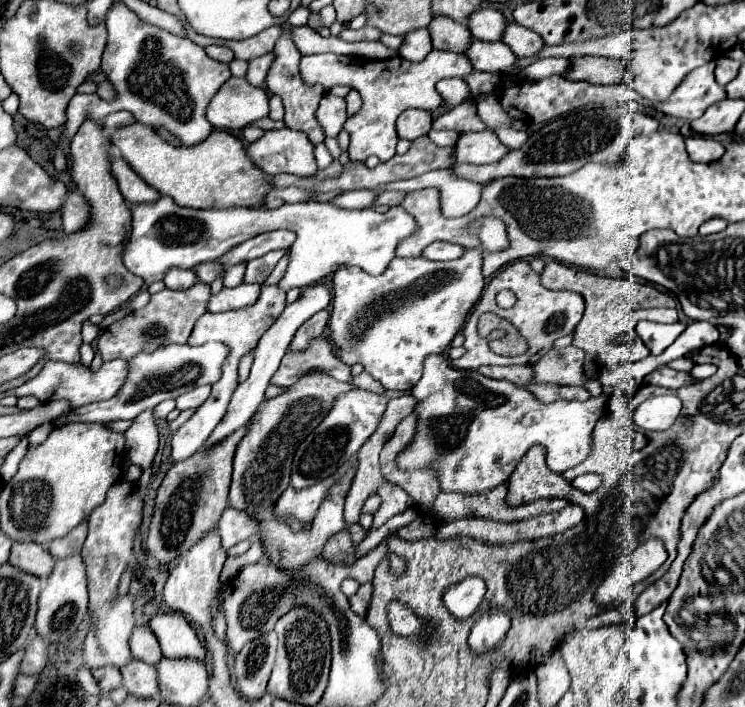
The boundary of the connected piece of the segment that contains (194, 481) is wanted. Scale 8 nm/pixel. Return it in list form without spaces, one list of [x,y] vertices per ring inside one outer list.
[[[248,424],[236,430],[232,436],[228,436],[228,440],[220,440],[220,444],[212,448],[212,452],[198,452],[188,460],[176,462],[166,472],[158,488],[154,518],[150,522],[150,532],[146,540],[148,554],[156,558],[160,564],[168,564],[180,554],[188,552],[192,544],[196,544],[212,528],[216,528],[224,508],[228,506],[232,458],[238,442],[246,436],[246,432],[248,432]]]

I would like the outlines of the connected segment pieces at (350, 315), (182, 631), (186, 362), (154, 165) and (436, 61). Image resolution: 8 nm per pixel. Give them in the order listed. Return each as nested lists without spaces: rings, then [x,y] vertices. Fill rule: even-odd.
[[[486,216],[484,218],[480,218],[475,220],[471,224],[468,225],[471,229],[472,233],[478,234],[482,248],[474,248],[474,250],[466,250],[466,254],[462,256],[462,258],[458,258],[458,260],[454,260],[454,262],[434,262],[434,260],[424,260],[424,258],[394,258],[392,262],[390,262],[390,266],[386,268],[386,272],[382,272],[380,276],[372,276],[372,274],[366,274],[364,270],[360,270],[360,268],[340,268],[338,272],[334,272],[334,280],[332,280],[332,286],[334,286],[334,302],[332,302],[332,314],[330,314],[330,342],[334,344],[334,348],[336,348],[336,354],[338,354],[338,358],[344,362],[344,364],[348,364],[348,366],[352,366],[352,364],[362,364],[364,366],[364,370],[370,374],[370,376],[374,376],[386,390],[402,390],[402,392],[408,392],[420,378],[422,378],[422,364],[424,364],[424,358],[426,356],[430,356],[430,354],[442,354],[448,346],[450,346],[450,342],[454,340],[454,336],[456,336],[456,332],[462,328],[462,324],[466,322],[466,316],[468,316],[468,312],[474,308],[474,304],[478,302],[478,298],[480,298],[480,294],[482,294],[482,288],[484,288],[484,276],[480,274],[480,270],[482,270],[482,252],[484,250],[490,250],[490,252],[496,252],[496,250],[506,250],[508,248],[508,234],[506,234],[506,228],[504,228],[504,222],[502,220],[496,220],[494,216]]]
[[[156,614],[148,626],[156,634],[166,658],[206,658],[202,642],[182,614]]]
[[[170,344],[160,346],[154,352],[140,352],[128,362],[128,378],[122,390],[106,400],[94,402],[80,408],[72,408],[70,414],[58,417],[55,422],[58,426],[70,422],[114,422],[114,420],[134,420],[140,412],[152,410],[160,402],[168,398],[178,398],[184,392],[194,390],[202,384],[214,384],[222,376],[222,364],[228,358],[226,344],[204,344],[204,346],[188,346],[188,344]]]
[[[140,122],[124,126],[112,134],[112,144],[126,158],[126,162],[160,194],[170,196],[176,204],[186,208],[262,208],[270,192],[264,184],[266,172],[260,172],[248,160],[246,146],[228,132],[214,130],[204,142],[196,146],[172,146],[162,140],[150,126]]]
[[[432,50],[422,62],[408,62],[400,56],[388,60],[362,60],[354,56],[338,56],[333,53],[302,56],[300,73],[308,85],[320,84],[324,90],[334,86],[349,86],[358,90],[364,104],[358,114],[346,120],[344,128],[350,132],[350,160],[364,162],[368,156],[378,156],[382,162],[388,162],[396,154],[396,118],[408,108],[436,110],[440,106],[440,94],[436,92],[436,82],[442,78],[464,78],[472,72],[472,64],[466,56],[454,52]],[[362,62],[362,64],[354,64]]]

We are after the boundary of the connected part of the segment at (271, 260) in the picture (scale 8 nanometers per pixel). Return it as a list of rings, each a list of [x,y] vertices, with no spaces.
[[[284,250],[284,252],[268,252],[268,254],[264,254],[264,256],[254,258],[252,262],[248,262],[246,264],[244,282],[248,282],[248,284],[254,284],[254,282],[256,284],[262,284],[270,276],[270,272],[274,270],[274,266],[278,264],[278,260],[284,254],[288,254],[288,250]]]

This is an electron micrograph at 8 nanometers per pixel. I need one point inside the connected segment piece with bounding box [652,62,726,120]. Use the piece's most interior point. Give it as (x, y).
(699, 90)

